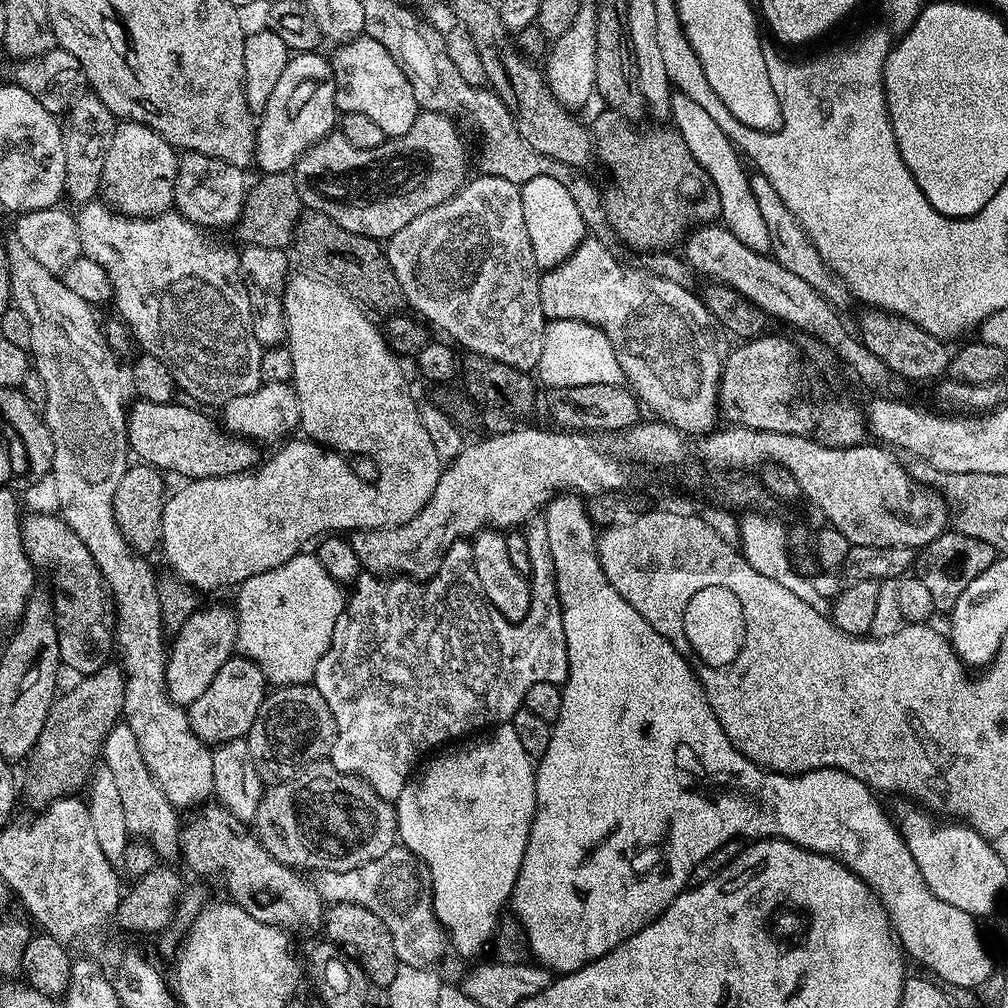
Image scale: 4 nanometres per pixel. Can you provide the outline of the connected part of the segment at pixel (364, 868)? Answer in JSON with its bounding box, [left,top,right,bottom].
[315,846,450,968]

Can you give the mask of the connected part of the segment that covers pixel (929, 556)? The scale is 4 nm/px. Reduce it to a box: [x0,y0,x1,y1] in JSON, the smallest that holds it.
[914,530,998,613]

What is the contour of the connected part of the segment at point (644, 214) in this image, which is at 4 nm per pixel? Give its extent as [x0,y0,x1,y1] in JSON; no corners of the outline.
[590,106,720,254]

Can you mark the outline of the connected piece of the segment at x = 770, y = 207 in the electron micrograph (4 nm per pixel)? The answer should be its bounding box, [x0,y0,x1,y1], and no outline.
[751,174,854,310]

